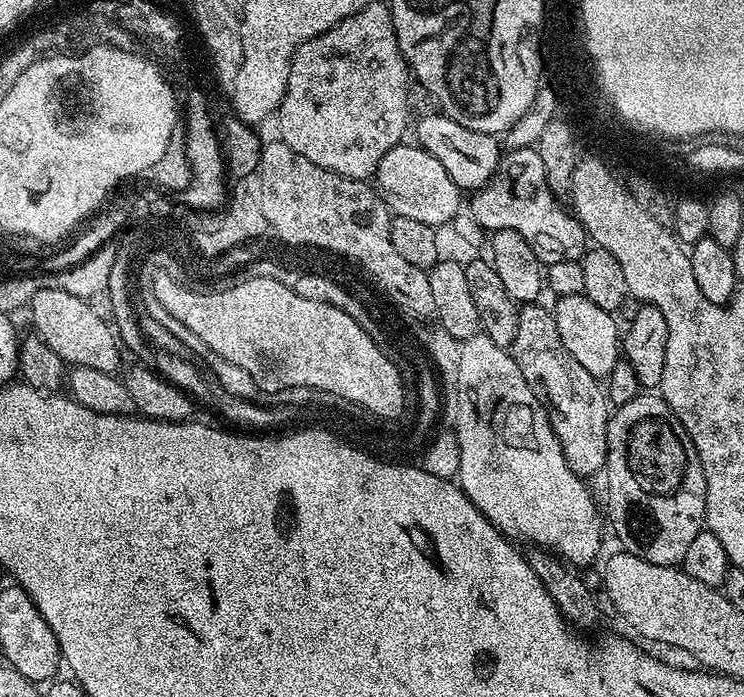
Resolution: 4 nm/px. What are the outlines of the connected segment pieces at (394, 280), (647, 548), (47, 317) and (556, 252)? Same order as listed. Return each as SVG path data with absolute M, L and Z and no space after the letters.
M273 138L272 141L265 143L261 147L260 155L264 158L264 172L260 172L260 192L264 192L264 212L268 212L268 220L272 220L272 224L276 224L276 228L281 228L284 231L284 237L288 240L312 240L312 244L328 244L328 248L339 249L339 252L348 253L348 256L354 256L357 260L364 261L368 268L372 268L372 272L384 280L384 289L390 290L391 295L389 300L396 305L401 313L411 317L418 312L436 312L434 306L434 294L430 291L430 278L427 271L418 266L410 265L405 259L394 250L394 245L391 242L390 232L392 226L393 213L390 211L384 199L381 198L379 191L368 180L355 180L354 178L346 178L342 174L334 174L334 170L326 170L322 166L314 166L314 162L310 162L310 158L302 158L302 154L298 154L294 150L290 150L290 146L286 146L283 140Z
M641 394L635 396L626 406L615 409L608 417L608 462L606 465L606 477L608 476L608 512L606 508L606 520L612 523L612 532L620 539L619 547L625 552L634 554L646 562L654 562L658 566L676 566L681 563L690 547L690 542L698 538L698 534L705 531L704 515L706 514L706 474L702 470L702 462L694 450L694 442L686 434L682 422L670 410L663 396L659 394Z
M41 287L32 299L31 312L35 335L40 336L65 365L111 373L117 371L122 353L118 337L108 322L93 313L89 301L74 298L74 294L66 294L66 290L46 290Z
M535 147L505 151L492 179L475 193L470 213L489 233L498 230L518 230L541 265L554 262L579 261L589 247L588 233L546 182L546 166Z

